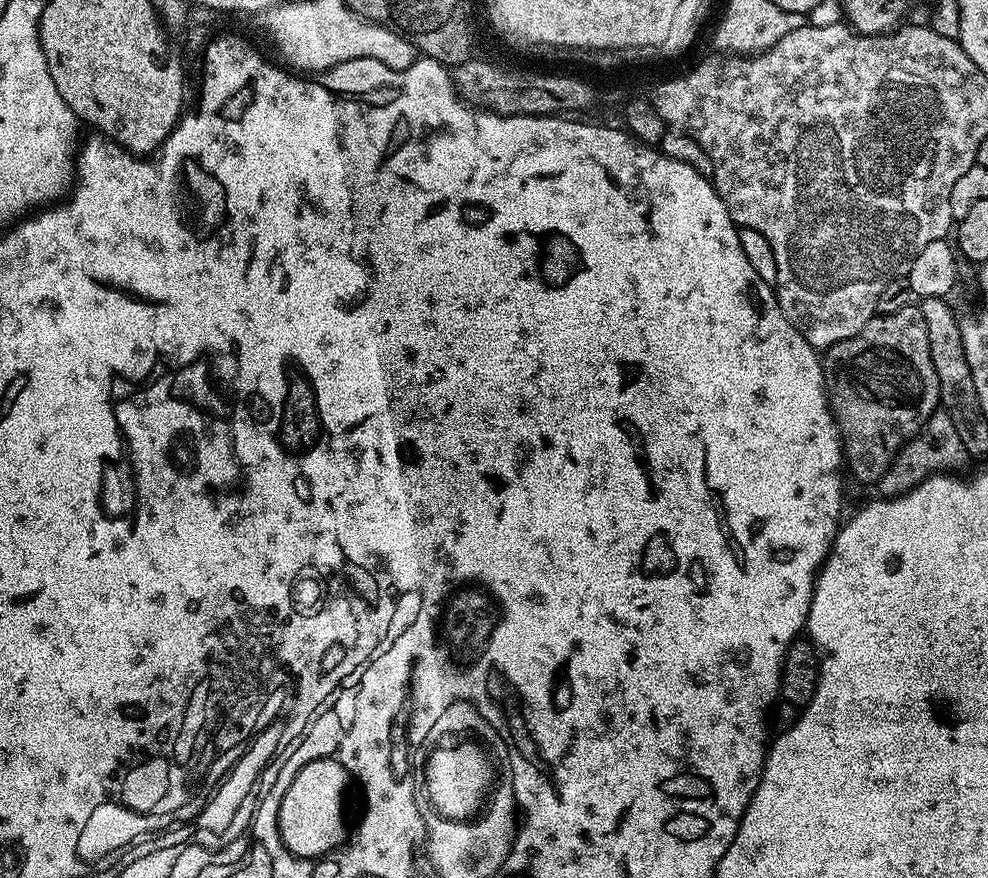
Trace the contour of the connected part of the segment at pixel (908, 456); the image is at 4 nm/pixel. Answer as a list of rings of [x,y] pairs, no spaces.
[[[937,410],[928,417],[919,434],[901,448],[900,455],[892,459],[886,474],[882,474],[878,482],[879,495],[884,498],[900,496],[911,488],[917,488],[928,476],[955,473],[964,463],[969,463],[969,460],[953,418],[946,411]]]

